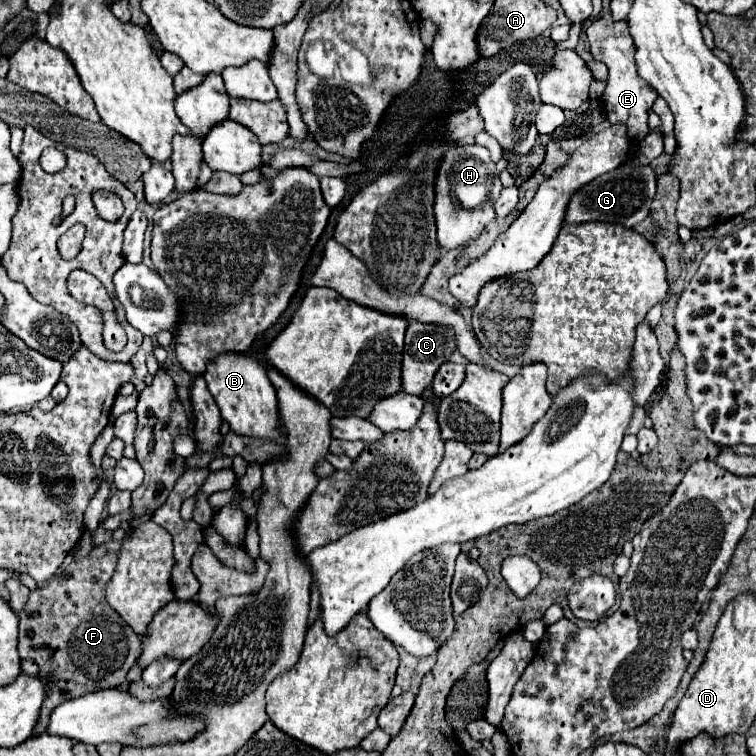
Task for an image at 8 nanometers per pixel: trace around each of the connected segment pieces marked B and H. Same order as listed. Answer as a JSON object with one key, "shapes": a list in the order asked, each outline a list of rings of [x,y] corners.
{"shapes":[[[[225,353],[225,357],[217,357],[217,361],[209,365],[203,377],[221,409],[221,417],[231,425],[231,431],[247,437],[265,437],[281,443],[281,437],[277,437],[277,431],[281,429],[275,387],[271,385],[265,369],[261,369],[255,357],[245,353]]],[[[459,145],[443,157],[437,177],[437,203],[435,203],[435,223],[439,247],[445,251],[465,253],[469,243],[485,231],[485,227],[497,219],[493,213],[493,201],[499,197],[503,185],[489,151],[479,145]]]]}

